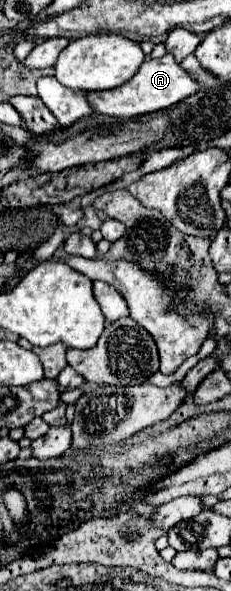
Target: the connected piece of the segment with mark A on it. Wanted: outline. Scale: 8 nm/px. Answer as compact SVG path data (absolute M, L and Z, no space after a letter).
M166 53L160 59L146 59L130 83L120 85L118 89L88 93L88 97L90 97L92 109L98 113L104 113L110 117L138 117L138 115L146 115L152 111L168 109L198 91L200 91L200 83L194 81L190 77L190 73L186 73L174 61L174 57L170 53Z

